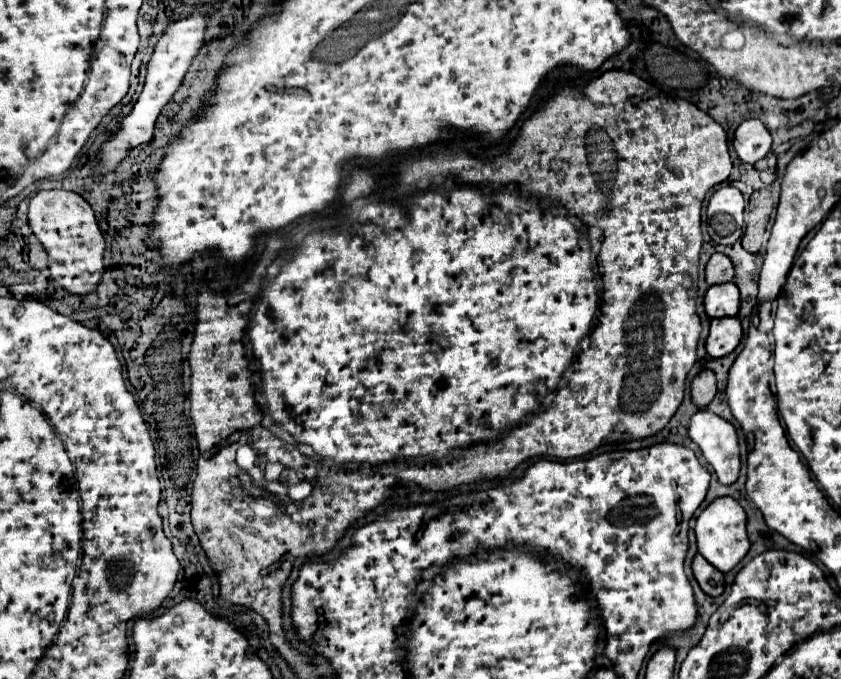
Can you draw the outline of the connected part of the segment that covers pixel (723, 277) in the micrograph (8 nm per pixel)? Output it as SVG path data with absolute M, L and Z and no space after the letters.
M714 253L706 265L706 281L708 285L720 285L734 279L732 261L724 253Z

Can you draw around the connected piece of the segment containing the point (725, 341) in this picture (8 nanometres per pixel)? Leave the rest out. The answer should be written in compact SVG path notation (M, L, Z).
M720 317L712 319L710 335L706 339L706 351L710 357L724 357L732 353L742 339L740 319L738 317Z

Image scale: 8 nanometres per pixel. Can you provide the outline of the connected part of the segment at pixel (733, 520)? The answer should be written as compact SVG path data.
M732 497L714 499L696 519L694 531L698 539L698 551L704 555L708 563L712 563L722 573L732 571L746 557L750 549L750 541L746 535L746 513Z

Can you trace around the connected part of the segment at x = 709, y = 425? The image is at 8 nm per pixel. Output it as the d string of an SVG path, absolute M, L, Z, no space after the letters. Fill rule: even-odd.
M698 411L690 421L690 439L702 449L706 461L714 467L718 481L730 485L740 475L738 435L730 421L710 411Z

